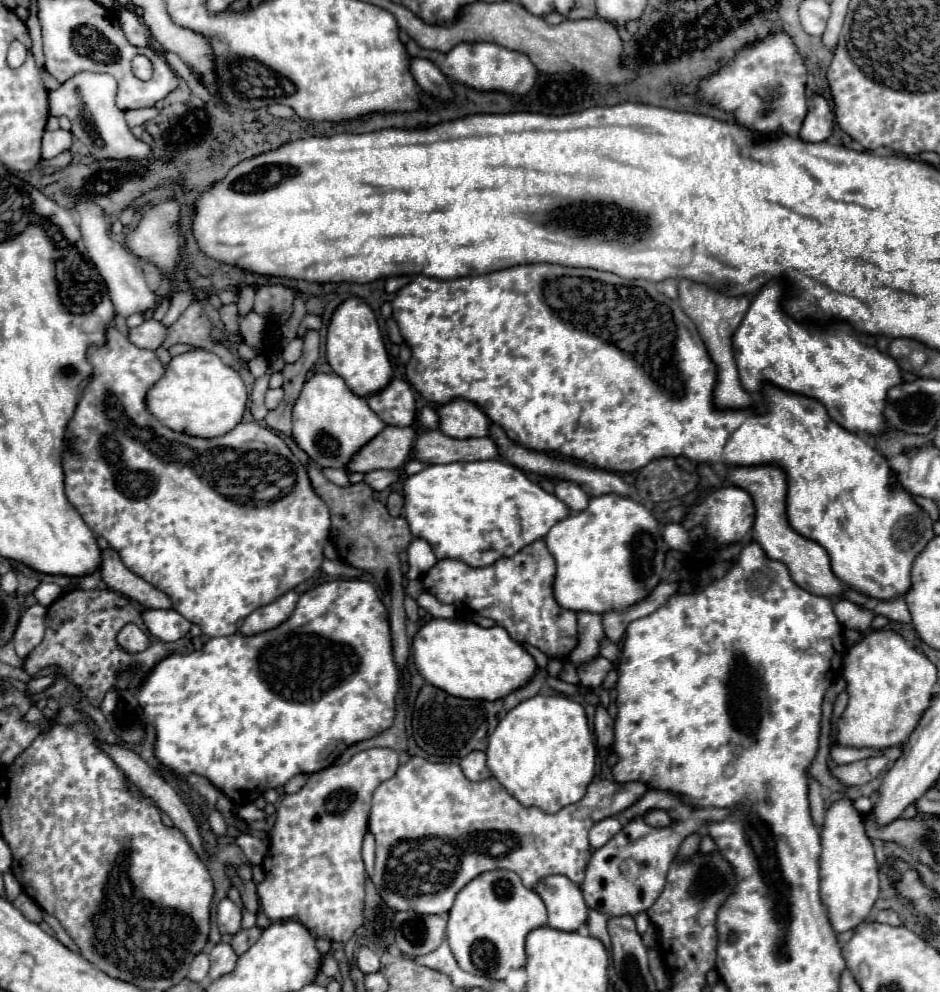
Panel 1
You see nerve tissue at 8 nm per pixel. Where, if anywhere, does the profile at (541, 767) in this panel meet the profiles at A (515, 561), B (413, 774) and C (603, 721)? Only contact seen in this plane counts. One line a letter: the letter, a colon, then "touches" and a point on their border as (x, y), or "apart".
A: apart
B: touches (535, 806)
C: touches (595, 741)

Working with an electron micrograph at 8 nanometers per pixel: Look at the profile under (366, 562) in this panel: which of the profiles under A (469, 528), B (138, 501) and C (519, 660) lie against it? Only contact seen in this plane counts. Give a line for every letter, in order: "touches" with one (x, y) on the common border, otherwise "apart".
A: touches (408, 526)
B: touches (322, 500)
C: touches (410, 648)

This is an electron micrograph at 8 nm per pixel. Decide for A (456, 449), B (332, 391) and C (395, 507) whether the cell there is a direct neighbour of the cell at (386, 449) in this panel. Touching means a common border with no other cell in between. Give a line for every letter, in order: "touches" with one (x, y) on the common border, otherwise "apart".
A: touches (414, 443)
B: touches (365, 445)
C: apart

